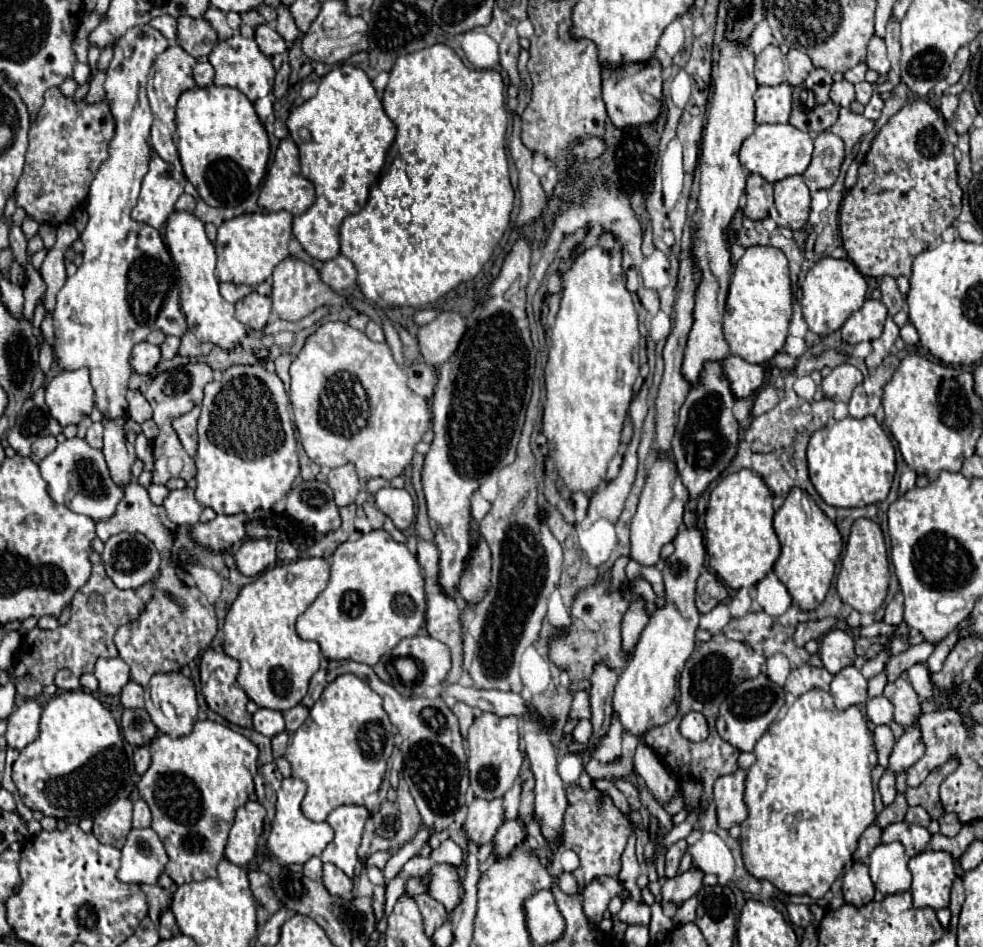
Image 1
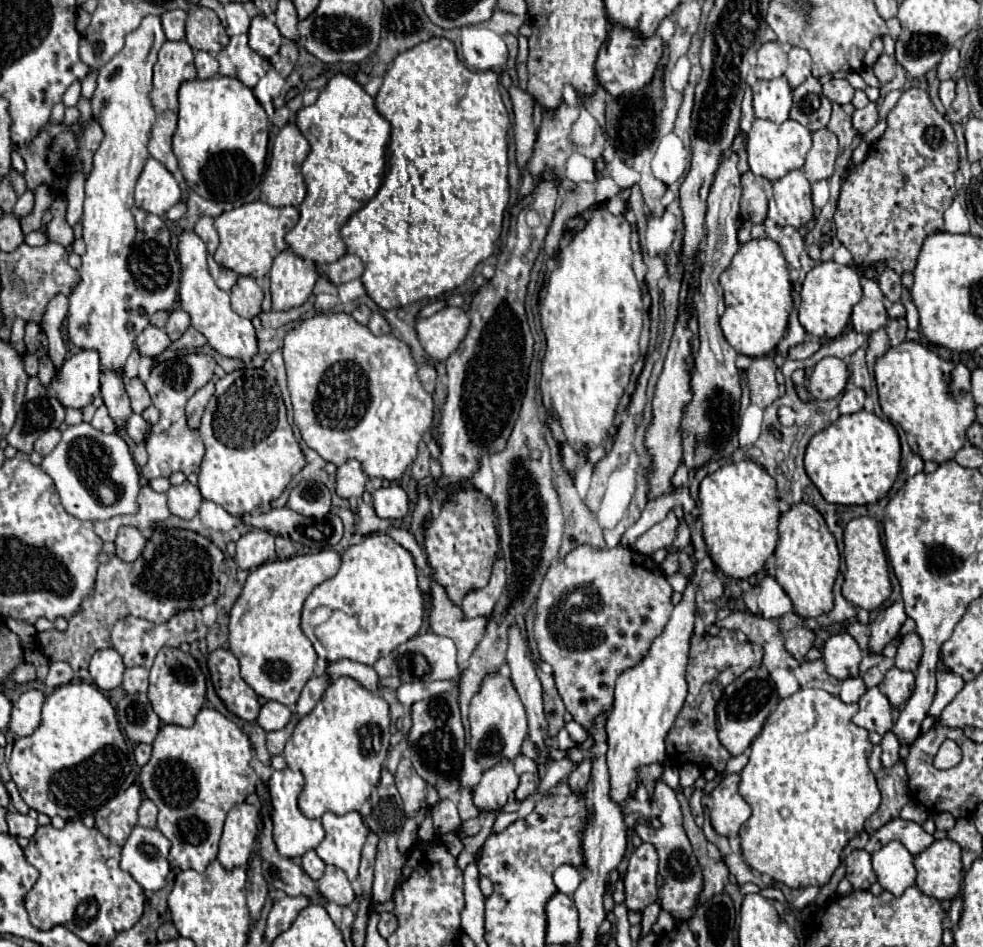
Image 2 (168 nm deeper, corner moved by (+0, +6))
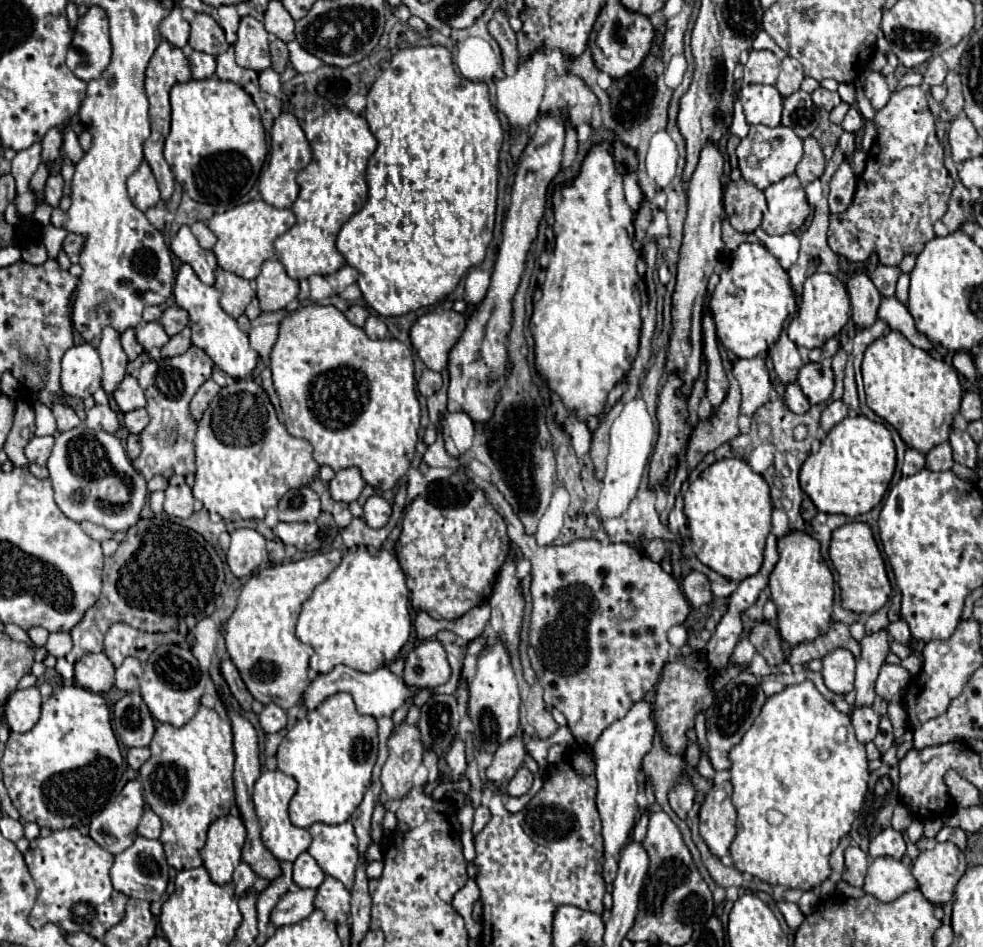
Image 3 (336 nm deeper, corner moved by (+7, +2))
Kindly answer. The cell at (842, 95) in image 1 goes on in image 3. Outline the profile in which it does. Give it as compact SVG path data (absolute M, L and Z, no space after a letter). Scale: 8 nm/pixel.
M818 87L818 89L812 93L812 101L814 101L818 107L826 109L826 111L832 111L836 105L842 103L842 99L840 99L840 95L838 95L836 91L828 91L828 89L824 89L824 87Z

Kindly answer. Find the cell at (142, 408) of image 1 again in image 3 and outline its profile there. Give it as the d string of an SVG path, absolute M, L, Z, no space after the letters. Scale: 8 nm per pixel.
M126 375L124 381L120 383L120 387L114 391L112 395L118 403L118 407L128 413L128 411L134 411L134 409L140 409L146 405L146 399L144 399L144 393L138 385L138 381L132 377L132 375Z

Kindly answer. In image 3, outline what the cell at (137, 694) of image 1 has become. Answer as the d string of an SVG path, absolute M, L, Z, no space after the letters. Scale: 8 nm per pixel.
M128 657L128 659L116 669L116 687L118 687L120 691L126 691L126 693L138 691L138 679L140 679L140 675L142 675L140 661Z

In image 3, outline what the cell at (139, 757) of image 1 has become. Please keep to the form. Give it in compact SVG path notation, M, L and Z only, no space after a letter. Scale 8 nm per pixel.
M148 747L130 749L130 751L128 751L128 755L126 755L128 765L130 765L134 771L138 771L138 769L148 761L148 757L150 757L150 749L148 749Z

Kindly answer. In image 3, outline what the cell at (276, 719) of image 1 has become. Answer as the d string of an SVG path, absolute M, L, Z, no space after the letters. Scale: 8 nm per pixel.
M274 703L264 705L258 717L260 717L260 727L264 729L264 733L278 733L280 729L286 727L286 713Z

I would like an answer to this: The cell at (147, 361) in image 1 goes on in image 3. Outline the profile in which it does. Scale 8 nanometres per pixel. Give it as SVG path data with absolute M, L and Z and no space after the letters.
M154 321L154 323L142 323L136 329L136 339L144 347L144 351L150 351L154 347L162 347L164 343L168 343L170 337L166 335L164 327L158 321Z

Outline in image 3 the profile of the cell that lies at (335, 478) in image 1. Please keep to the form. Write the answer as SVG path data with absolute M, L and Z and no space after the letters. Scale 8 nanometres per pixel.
M348 467L336 473L336 477L330 481L330 495L334 501L352 503L360 497L364 489L364 479L356 467Z

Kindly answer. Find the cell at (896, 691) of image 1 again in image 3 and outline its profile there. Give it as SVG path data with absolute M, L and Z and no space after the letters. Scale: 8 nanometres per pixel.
M882 665L880 675L876 679L876 693L884 701L902 701L910 683L910 673L900 665Z

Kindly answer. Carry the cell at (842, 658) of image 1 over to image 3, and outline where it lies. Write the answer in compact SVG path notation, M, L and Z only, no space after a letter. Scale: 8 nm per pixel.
M844 647L830 651L822 659L822 675L830 691L840 695L852 691L854 689L854 655Z

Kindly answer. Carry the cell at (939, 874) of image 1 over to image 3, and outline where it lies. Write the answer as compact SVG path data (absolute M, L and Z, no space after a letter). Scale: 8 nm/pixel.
M948 841L936 843L932 849L920 851L920 855L916 857L916 867L912 863L912 875L918 881L918 889L934 905L942 905L942 903L948 903L952 899L954 887L956 887L958 879L964 875L964 871L966 871L964 853L954 843L948 843Z

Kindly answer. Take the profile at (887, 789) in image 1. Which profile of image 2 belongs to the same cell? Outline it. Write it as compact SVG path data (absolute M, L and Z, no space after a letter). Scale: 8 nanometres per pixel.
M887 731L883 735L881 749L883 749L883 757L881 757L883 767L891 767L891 765L895 765L899 761L899 741L897 741L893 731Z

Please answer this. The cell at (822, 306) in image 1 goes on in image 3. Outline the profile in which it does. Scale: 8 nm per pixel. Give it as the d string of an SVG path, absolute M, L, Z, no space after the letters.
M814 273L806 279L804 283L804 293L802 293L802 303L798 313L788 325L788 337L806 349L816 349L822 347L828 339L836 337L840 329L848 323L850 319L850 297L846 293L844 283L830 273Z

